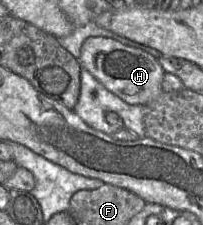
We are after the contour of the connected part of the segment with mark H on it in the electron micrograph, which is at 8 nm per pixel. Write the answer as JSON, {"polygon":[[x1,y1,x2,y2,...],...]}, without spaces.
{"polygon":[[90,37,81,47,78,59,82,68,88,70,107,90,132,105,146,106,163,91,165,71,158,59,151,54,129,47,106,37]]}

